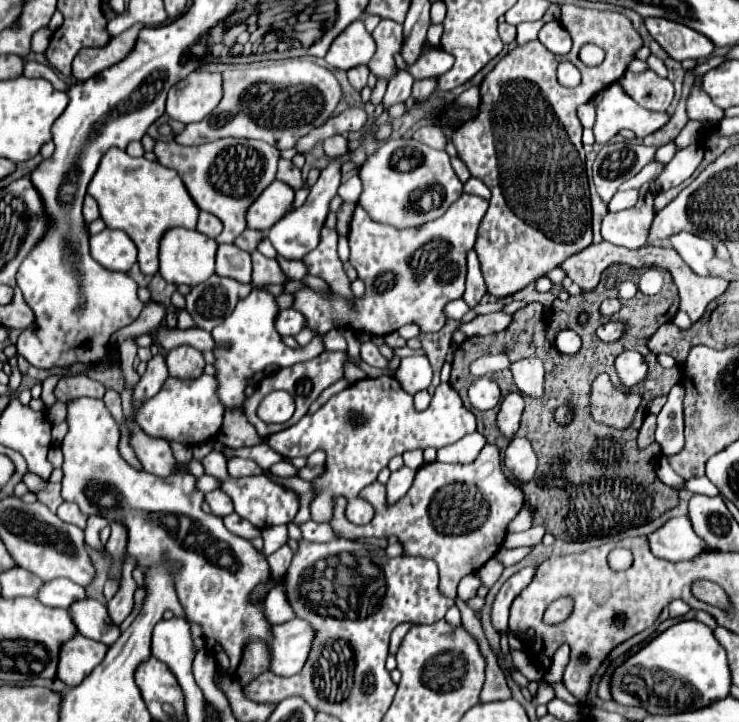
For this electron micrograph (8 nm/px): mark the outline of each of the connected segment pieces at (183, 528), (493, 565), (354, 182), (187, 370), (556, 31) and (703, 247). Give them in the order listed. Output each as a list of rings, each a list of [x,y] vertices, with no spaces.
[[[80,397],[68,401],[68,433],[62,441],[62,453],[64,453],[64,479],[62,479],[62,497],[64,501],[72,501],[84,511],[84,515],[100,515],[108,519],[110,523],[124,523],[128,531],[128,543],[126,543],[126,555],[134,557],[138,567],[152,567],[160,563],[176,565],[180,563],[180,569],[172,571],[176,579],[176,593],[178,599],[194,623],[202,627],[202,635],[206,641],[206,651],[214,655],[218,663],[218,673],[222,675],[234,675],[246,647],[258,639],[268,641],[272,639],[272,623],[264,615],[264,597],[254,601],[252,593],[258,585],[268,583],[272,579],[272,571],[268,565],[268,559],[262,551],[258,551],[248,539],[240,539],[232,535],[220,517],[204,513],[200,509],[200,503],[204,503],[204,493],[196,487],[196,477],[188,475],[184,469],[172,471],[168,477],[156,477],[142,469],[134,469],[118,449],[118,423],[106,409],[102,399],[92,397]]]
[[[490,559],[488,563],[484,563],[484,567],[480,567],[480,571],[478,571],[478,577],[480,577],[482,585],[484,585],[484,587],[492,587],[492,585],[498,581],[502,569],[504,569],[504,567],[502,567],[496,559]]]
[[[357,175],[351,177],[345,183],[341,183],[337,194],[346,202],[357,203],[362,192],[362,182]]]
[[[186,345],[170,351],[166,357],[166,363],[168,363],[170,377],[176,377],[176,379],[196,379],[202,375],[202,369],[204,369],[202,353]]]
[[[548,21],[548,23],[540,29],[538,39],[540,39],[540,43],[542,43],[546,49],[550,49],[550,51],[554,51],[554,53],[560,53],[560,55],[568,53],[570,47],[572,47],[572,41],[570,41],[568,31],[566,31],[558,21]]]
[[[678,233],[670,237],[668,243],[680,253],[684,263],[692,267],[692,271],[696,271],[698,275],[710,275],[708,263],[716,259],[716,249],[710,241],[692,233]]]

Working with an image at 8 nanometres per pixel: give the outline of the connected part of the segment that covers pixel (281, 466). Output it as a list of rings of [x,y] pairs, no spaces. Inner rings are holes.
[[[288,461],[274,463],[274,465],[270,467],[270,471],[272,471],[274,475],[280,475],[280,477],[292,477],[292,475],[296,475],[296,467],[294,467],[294,465],[290,465]]]

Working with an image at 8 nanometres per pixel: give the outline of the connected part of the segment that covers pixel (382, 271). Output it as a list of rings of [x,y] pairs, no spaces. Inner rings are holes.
[[[462,193],[460,199],[448,207],[442,217],[420,227],[396,229],[368,219],[368,213],[356,205],[356,215],[352,215],[348,233],[350,263],[358,271],[358,277],[364,281],[366,295],[356,299],[356,305],[350,307],[347,300],[332,293],[330,289],[326,293],[317,293],[306,287],[296,293],[294,309],[304,313],[308,327],[316,329],[318,335],[330,331],[336,323],[352,327],[354,331],[366,331],[370,335],[386,335],[406,323],[418,323],[426,333],[442,329],[446,321],[446,315],[442,313],[444,305],[462,297],[464,293],[466,253],[474,247],[476,231],[486,209],[486,199]],[[416,255],[420,255],[422,273],[412,267]]]

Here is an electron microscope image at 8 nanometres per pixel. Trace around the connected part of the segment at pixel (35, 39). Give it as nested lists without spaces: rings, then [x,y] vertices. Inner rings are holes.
[[[44,27],[36,35],[32,35],[32,51],[34,53],[44,53],[48,49],[50,37],[52,37],[52,31],[48,27]]]

